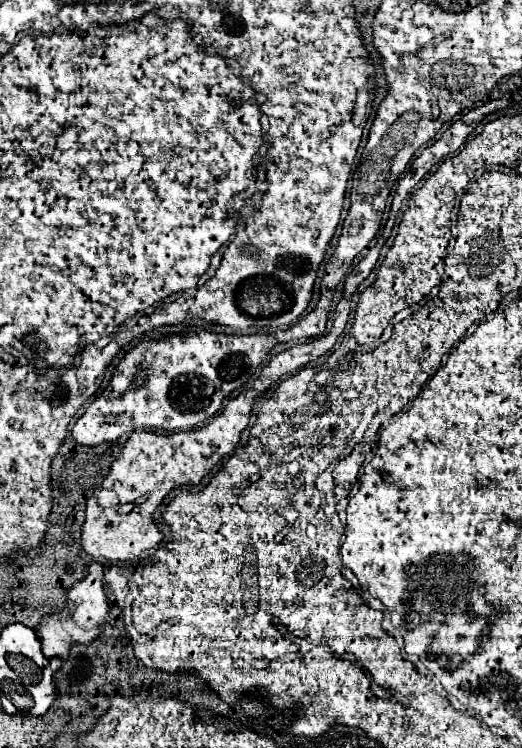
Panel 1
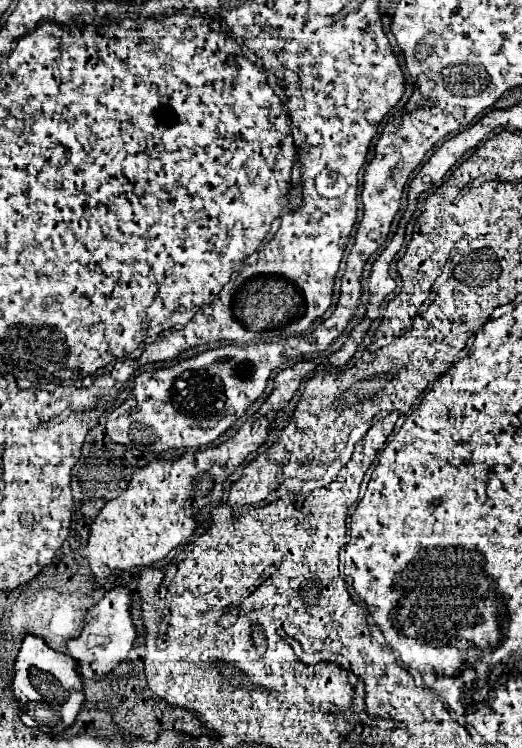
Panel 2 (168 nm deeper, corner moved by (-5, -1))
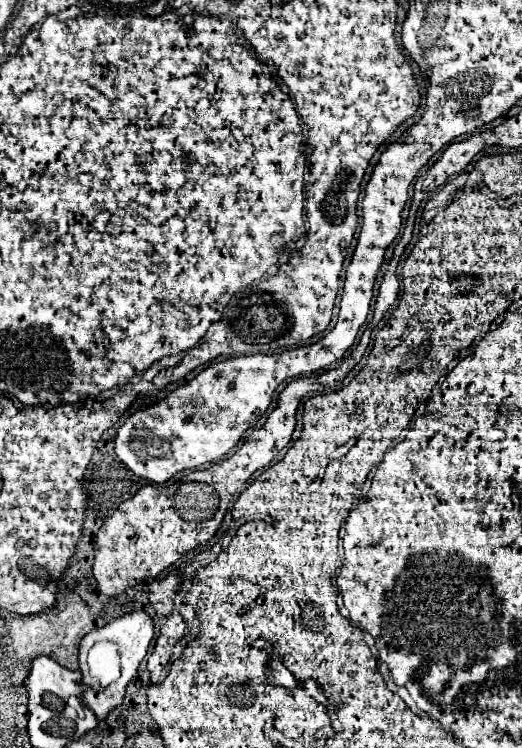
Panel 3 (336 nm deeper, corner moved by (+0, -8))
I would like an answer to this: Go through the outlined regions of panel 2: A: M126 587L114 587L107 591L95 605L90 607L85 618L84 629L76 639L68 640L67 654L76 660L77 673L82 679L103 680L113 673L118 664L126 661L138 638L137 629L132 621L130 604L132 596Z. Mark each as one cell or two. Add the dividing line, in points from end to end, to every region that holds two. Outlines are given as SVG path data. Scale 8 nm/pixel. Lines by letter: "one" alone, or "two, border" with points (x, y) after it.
A: one

